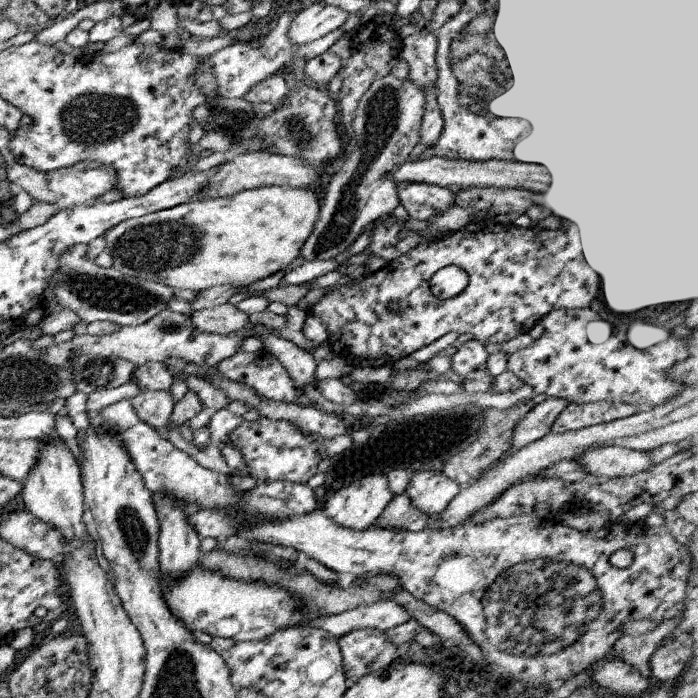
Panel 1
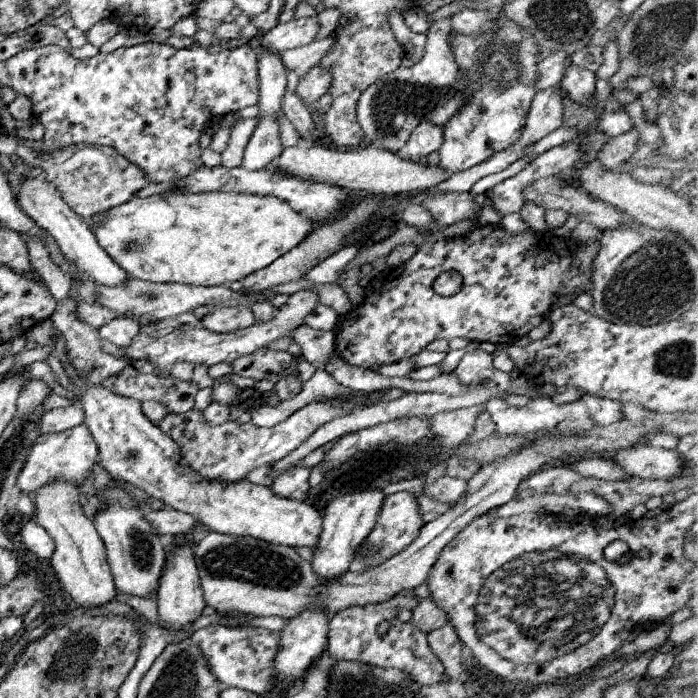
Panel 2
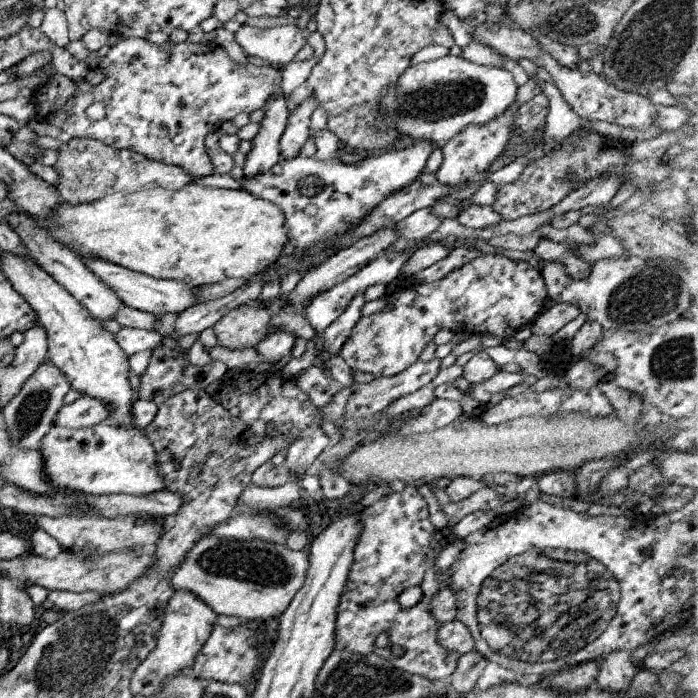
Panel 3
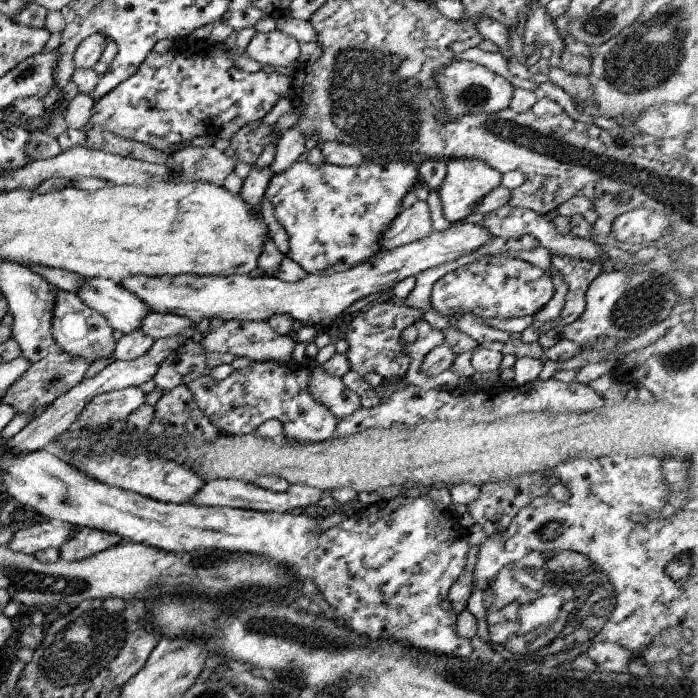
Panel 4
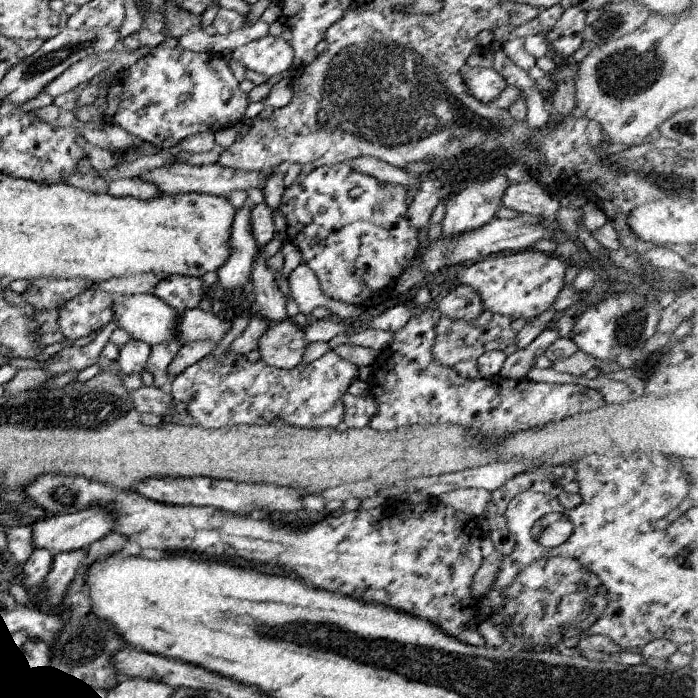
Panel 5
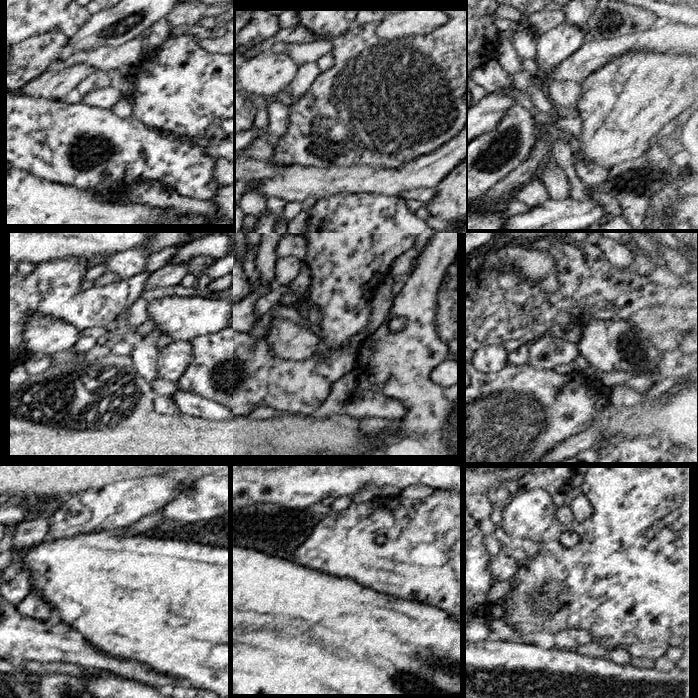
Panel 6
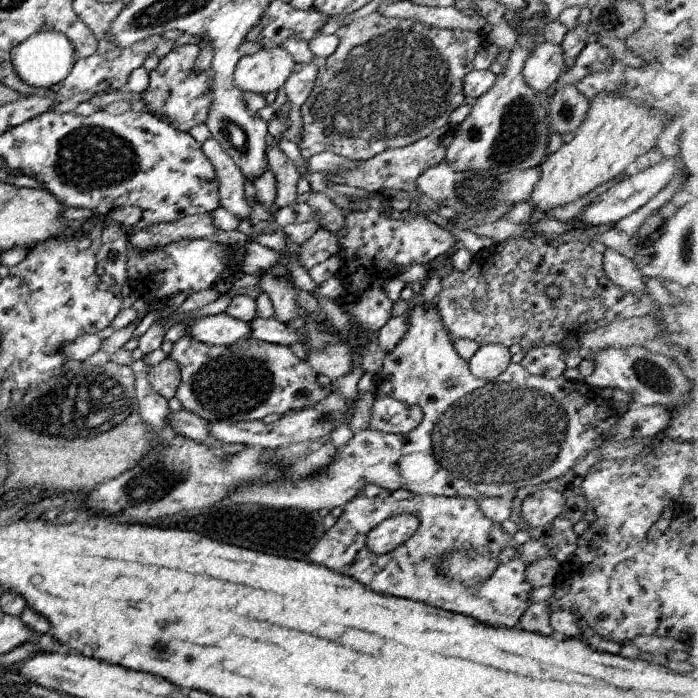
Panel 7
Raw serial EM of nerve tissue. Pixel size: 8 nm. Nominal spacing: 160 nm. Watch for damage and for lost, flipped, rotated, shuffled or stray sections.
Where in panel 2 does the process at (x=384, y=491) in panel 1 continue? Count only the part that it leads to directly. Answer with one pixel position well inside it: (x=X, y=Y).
(x=348, y=520)

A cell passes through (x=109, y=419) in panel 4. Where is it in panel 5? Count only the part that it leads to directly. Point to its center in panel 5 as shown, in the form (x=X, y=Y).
(x=145, y=400)

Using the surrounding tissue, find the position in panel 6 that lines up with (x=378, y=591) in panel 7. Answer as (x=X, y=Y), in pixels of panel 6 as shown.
(x=372, y=587)

